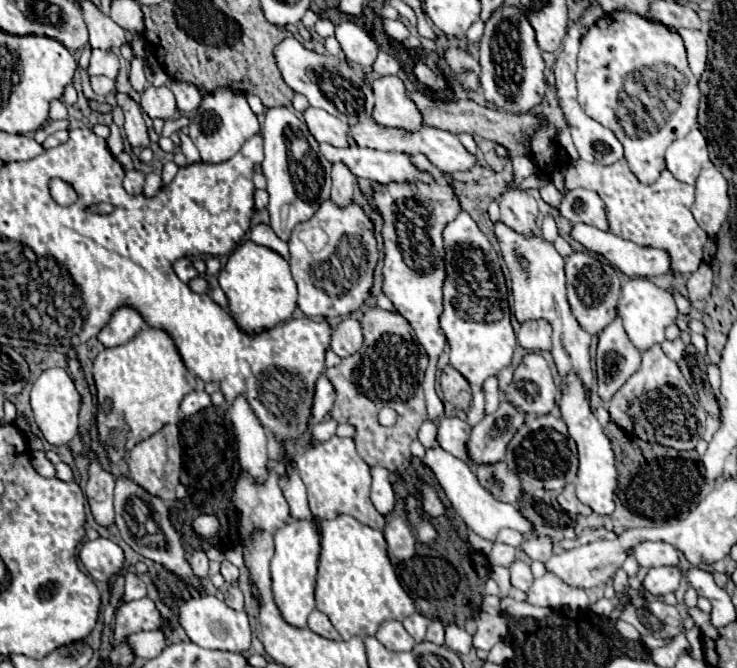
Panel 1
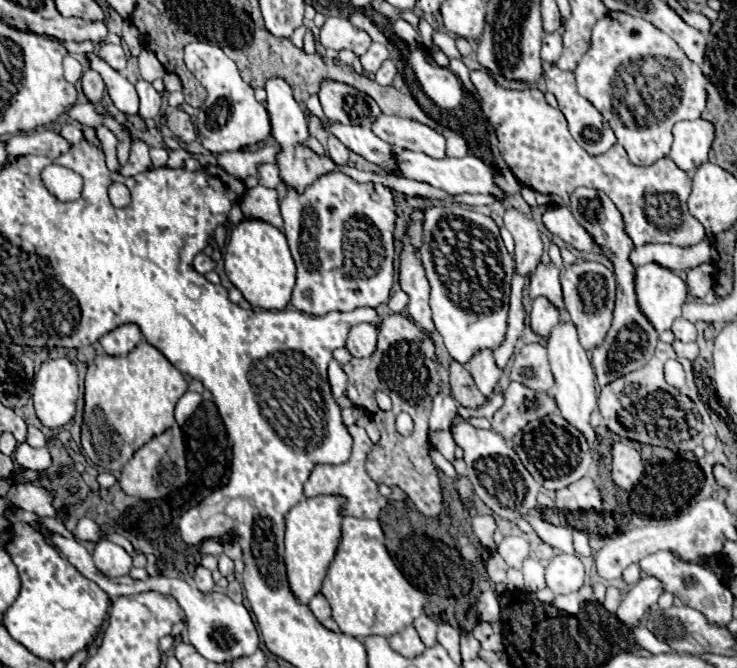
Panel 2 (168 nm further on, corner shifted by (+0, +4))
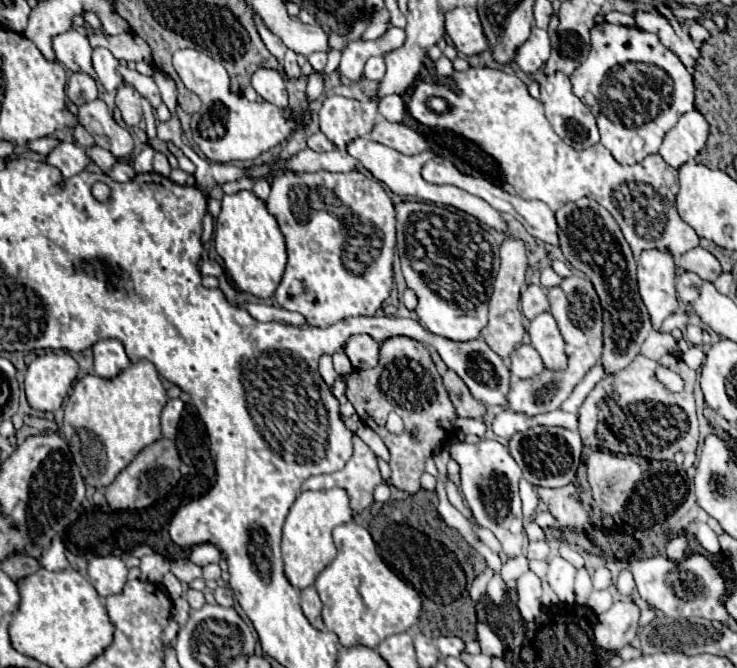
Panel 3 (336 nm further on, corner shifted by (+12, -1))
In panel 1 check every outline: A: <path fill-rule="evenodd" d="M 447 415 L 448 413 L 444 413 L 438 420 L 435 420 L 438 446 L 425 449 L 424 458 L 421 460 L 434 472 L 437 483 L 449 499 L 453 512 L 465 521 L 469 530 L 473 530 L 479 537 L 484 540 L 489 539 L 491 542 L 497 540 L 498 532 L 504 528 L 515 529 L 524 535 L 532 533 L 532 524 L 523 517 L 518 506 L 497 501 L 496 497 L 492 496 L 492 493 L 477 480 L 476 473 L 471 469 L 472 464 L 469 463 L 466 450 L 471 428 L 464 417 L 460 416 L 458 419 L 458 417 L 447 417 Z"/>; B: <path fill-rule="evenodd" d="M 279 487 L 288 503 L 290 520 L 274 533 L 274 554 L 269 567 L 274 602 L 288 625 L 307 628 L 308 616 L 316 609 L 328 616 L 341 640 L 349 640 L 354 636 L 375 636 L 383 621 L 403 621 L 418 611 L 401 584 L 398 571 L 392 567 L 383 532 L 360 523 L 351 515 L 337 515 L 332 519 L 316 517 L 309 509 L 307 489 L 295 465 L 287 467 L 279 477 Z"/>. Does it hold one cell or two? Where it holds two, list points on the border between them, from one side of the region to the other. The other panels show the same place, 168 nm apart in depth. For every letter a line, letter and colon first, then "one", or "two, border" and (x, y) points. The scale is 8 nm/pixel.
A: two, border (438, 446), (441, 446), (453, 456), (468, 462)
B: two, border (290, 519), (309, 520), (318, 532), (319, 552), (314, 582), (315, 608)

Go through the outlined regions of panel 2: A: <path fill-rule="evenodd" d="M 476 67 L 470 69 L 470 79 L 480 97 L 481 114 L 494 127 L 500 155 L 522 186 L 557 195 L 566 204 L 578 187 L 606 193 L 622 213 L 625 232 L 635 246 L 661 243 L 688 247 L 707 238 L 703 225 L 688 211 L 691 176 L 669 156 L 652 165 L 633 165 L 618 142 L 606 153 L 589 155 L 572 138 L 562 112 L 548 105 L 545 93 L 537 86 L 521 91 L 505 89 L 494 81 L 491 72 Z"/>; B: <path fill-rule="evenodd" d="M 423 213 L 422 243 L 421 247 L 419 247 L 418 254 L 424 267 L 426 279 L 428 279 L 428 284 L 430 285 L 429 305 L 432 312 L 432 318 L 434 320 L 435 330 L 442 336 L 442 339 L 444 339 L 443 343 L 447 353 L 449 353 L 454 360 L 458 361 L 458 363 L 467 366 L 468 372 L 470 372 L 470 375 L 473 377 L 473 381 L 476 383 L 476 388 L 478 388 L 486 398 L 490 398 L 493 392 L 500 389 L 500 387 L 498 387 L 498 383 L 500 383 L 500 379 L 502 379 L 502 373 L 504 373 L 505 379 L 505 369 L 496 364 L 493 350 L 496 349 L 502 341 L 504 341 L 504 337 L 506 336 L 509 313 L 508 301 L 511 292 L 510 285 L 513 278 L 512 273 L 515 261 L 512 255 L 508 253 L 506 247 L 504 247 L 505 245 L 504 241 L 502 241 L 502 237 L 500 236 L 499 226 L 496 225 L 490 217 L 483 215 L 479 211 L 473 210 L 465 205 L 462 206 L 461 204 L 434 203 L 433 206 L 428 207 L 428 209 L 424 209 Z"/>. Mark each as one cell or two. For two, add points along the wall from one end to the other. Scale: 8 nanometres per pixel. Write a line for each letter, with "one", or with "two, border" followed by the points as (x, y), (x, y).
A: one
B: two, border (492, 350), (481, 348), (467, 364)

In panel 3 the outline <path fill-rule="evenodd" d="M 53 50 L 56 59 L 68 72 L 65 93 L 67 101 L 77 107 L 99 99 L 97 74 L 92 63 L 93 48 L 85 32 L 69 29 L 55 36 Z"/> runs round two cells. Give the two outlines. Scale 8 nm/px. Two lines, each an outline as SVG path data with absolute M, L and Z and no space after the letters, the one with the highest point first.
M69 29L64 34L55 36L53 50L57 61L65 67L68 74L84 73L94 81L97 80L92 63L93 48L90 47L84 31Z
M71 73L68 74L65 93L67 101L77 107L84 106L88 102L99 99L96 81L88 74Z

